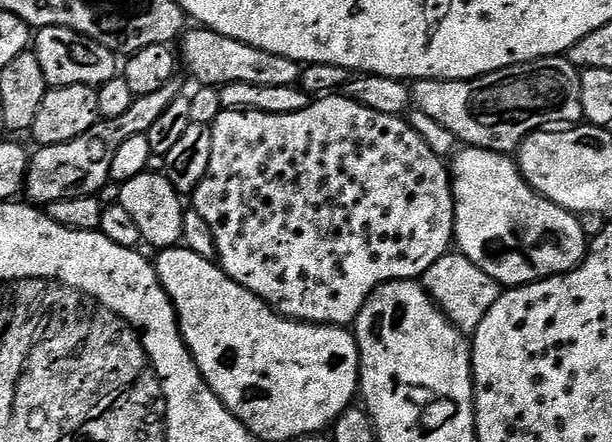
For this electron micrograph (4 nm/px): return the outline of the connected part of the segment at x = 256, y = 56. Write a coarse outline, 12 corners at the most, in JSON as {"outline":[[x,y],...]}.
{"outline":[[207,28],[189,29],[182,66],[202,85],[299,83],[301,63]]}

